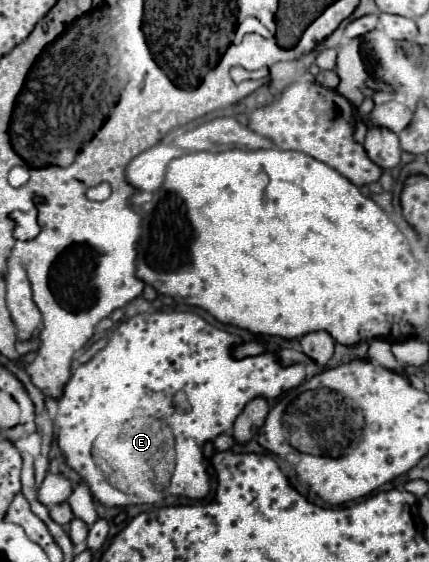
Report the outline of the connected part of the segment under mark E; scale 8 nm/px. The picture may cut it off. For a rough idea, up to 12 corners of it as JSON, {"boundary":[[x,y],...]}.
{"boundary":[[190,311],[138,313],[54,421],[106,507],[202,499],[204,443],[306,379]]}

